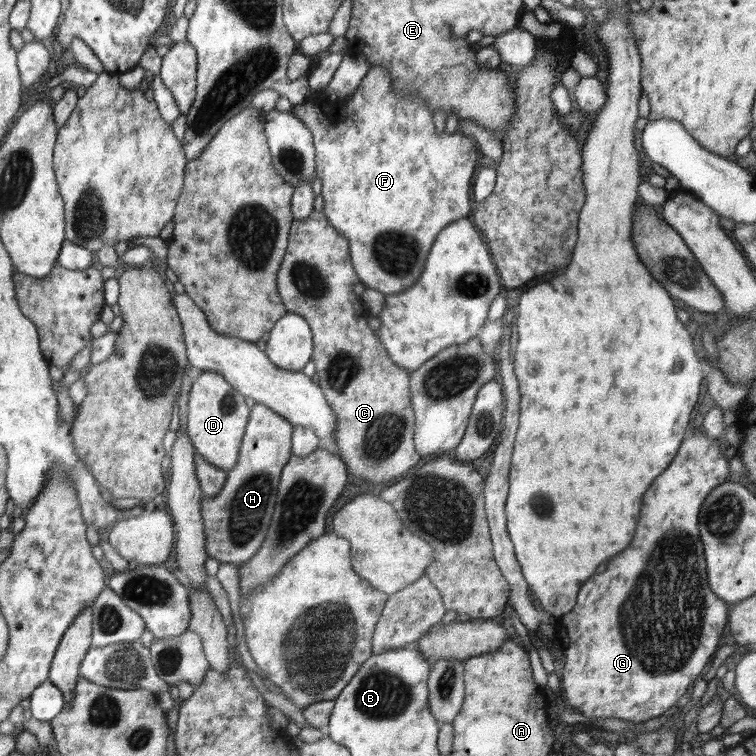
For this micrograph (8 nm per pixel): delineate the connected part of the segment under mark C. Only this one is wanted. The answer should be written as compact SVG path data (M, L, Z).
M312 210L308 218L292 221L286 254L278 270L277 291L287 312L302 315L310 325L313 334L311 360L326 402L336 415L335 442L347 471L370 480L372 484L390 486L390 482L402 478L421 458L413 441L416 420L410 398L410 372L392 362L375 331L368 325L366 320L370 314L361 297L353 291L359 283L351 263L348 239L328 222L324 212Z

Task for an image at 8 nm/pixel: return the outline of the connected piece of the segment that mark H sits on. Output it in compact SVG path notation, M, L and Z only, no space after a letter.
M256 403L252 407L234 468L227 471L220 492L213 497L204 497L201 502L209 558L240 565L249 561L262 546L274 512L281 470L292 455L294 427L264 404Z

